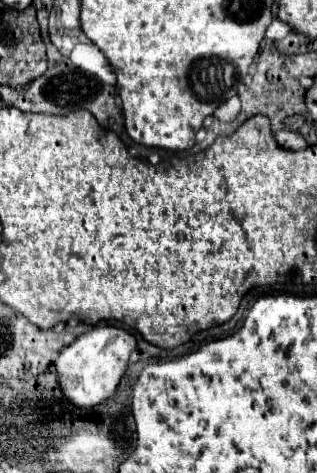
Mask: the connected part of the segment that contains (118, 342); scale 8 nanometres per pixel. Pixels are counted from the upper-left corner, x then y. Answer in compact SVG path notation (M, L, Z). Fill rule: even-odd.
M94 326L80 334L70 346L66 346L54 362L58 384L64 396L78 408L92 408L116 392L116 386L126 370L128 356L136 348L132 334L118 326Z

